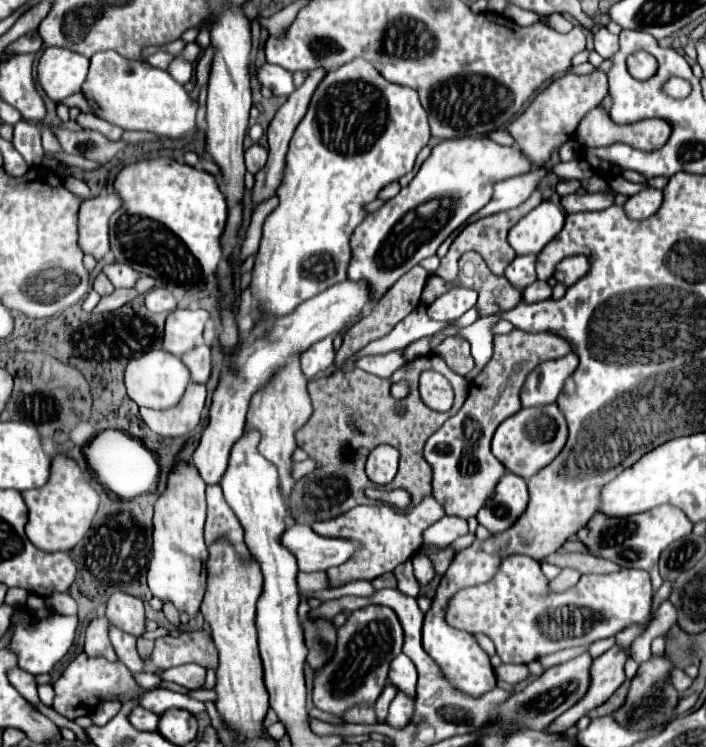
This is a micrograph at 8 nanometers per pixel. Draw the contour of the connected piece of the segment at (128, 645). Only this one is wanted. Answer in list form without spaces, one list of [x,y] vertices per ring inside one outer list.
[[[110,624],[110,642],[114,646],[114,652],[118,660],[130,670],[130,672],[142,672],[142,658],[136,652],[136,636],[126,634],[118,630],[114,624]]]

